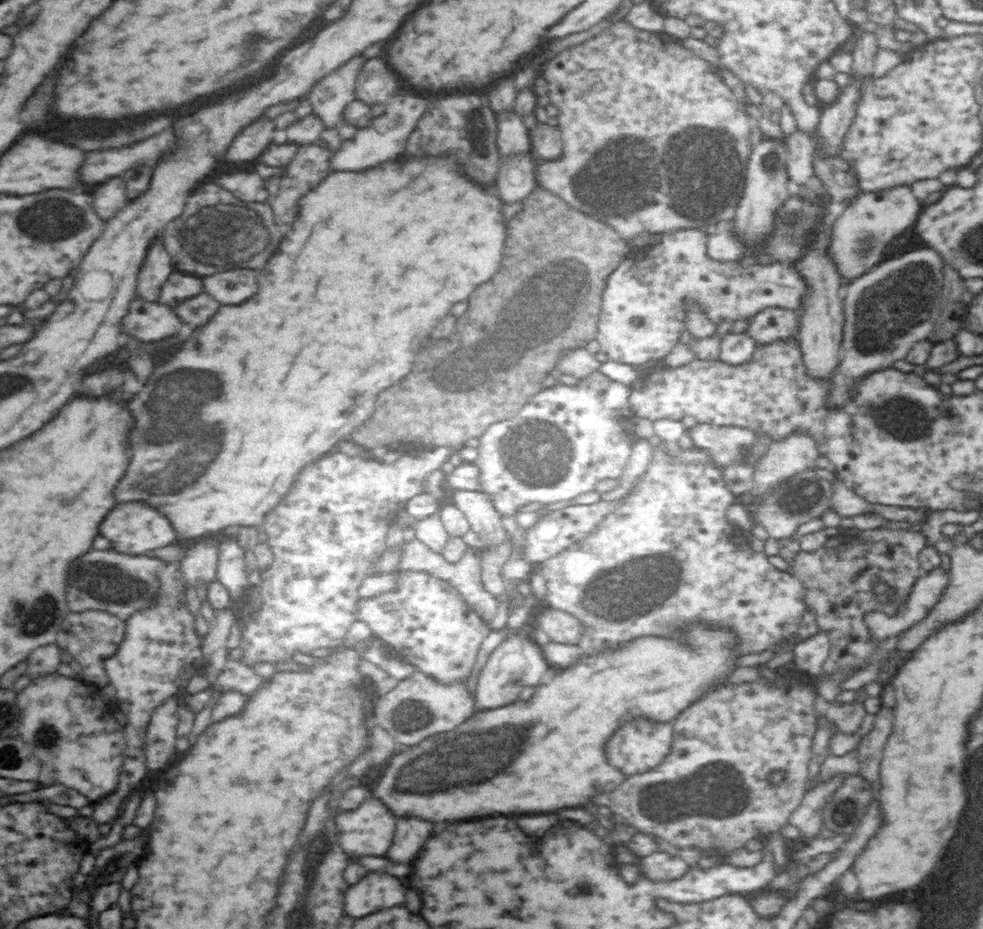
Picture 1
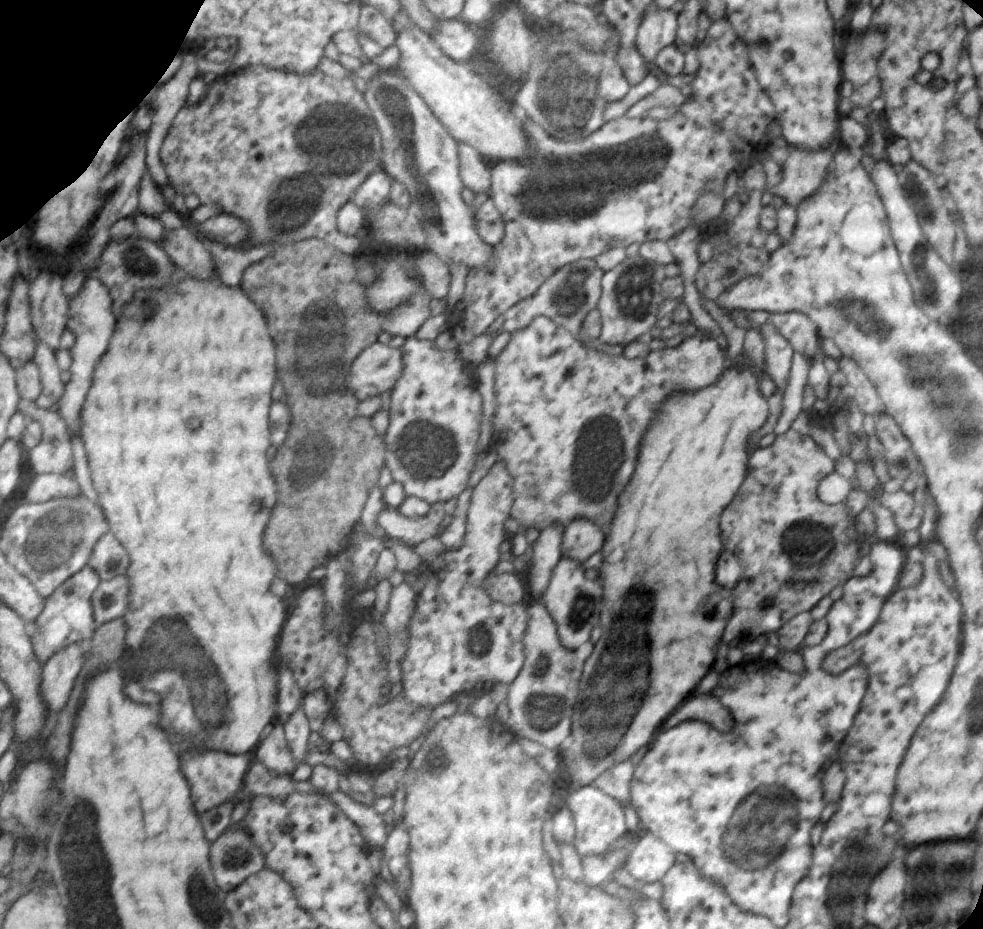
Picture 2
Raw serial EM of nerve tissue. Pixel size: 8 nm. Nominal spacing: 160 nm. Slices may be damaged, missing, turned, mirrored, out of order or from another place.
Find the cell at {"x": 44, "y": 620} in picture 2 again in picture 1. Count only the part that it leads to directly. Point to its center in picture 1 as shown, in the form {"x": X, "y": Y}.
{"x": 181, "y": 287}

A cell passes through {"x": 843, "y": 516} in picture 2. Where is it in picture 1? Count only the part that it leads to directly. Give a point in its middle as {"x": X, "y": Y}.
{"x": 712, "y": 788}

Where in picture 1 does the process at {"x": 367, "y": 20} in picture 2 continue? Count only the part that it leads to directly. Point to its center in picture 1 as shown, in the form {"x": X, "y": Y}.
{"x": 802, "y": 147}

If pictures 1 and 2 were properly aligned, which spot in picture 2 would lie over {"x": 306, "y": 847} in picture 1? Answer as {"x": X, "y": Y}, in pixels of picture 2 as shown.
{"x": 567, "y": 885}

